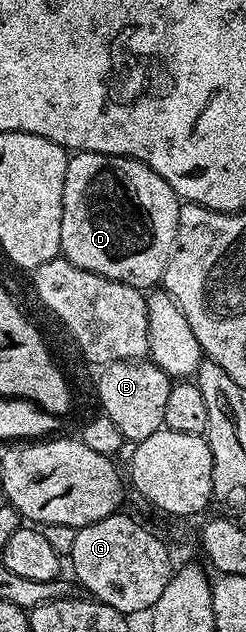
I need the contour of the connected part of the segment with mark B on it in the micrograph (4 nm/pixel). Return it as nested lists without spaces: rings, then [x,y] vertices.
[[[151,360],[135,362],[111,362],[100,371],[97,378],[97,398],[101,401],[100,413],[108,416],[123,432],[126,443],[136,444],[147,440],[165,425],[163,408],[167,408],[167,396],[171,379]]]

